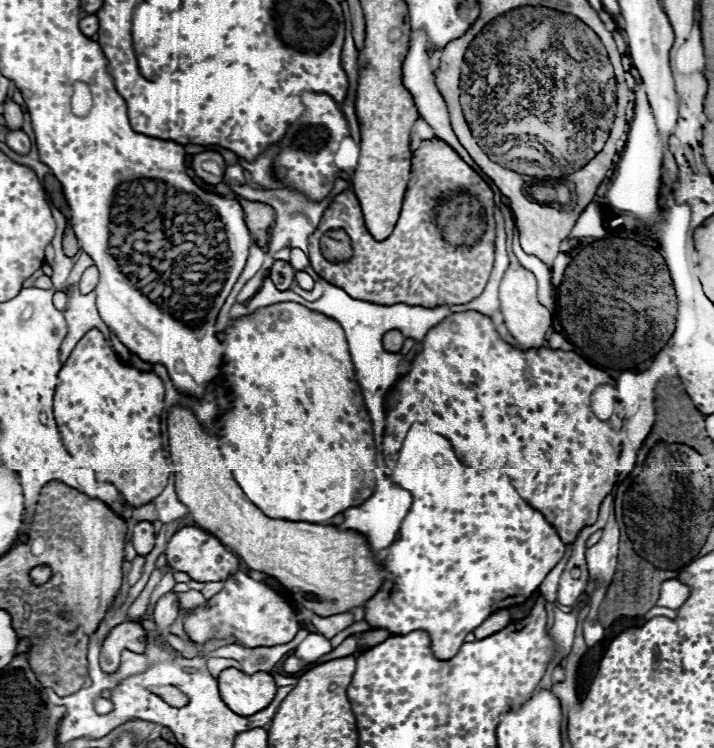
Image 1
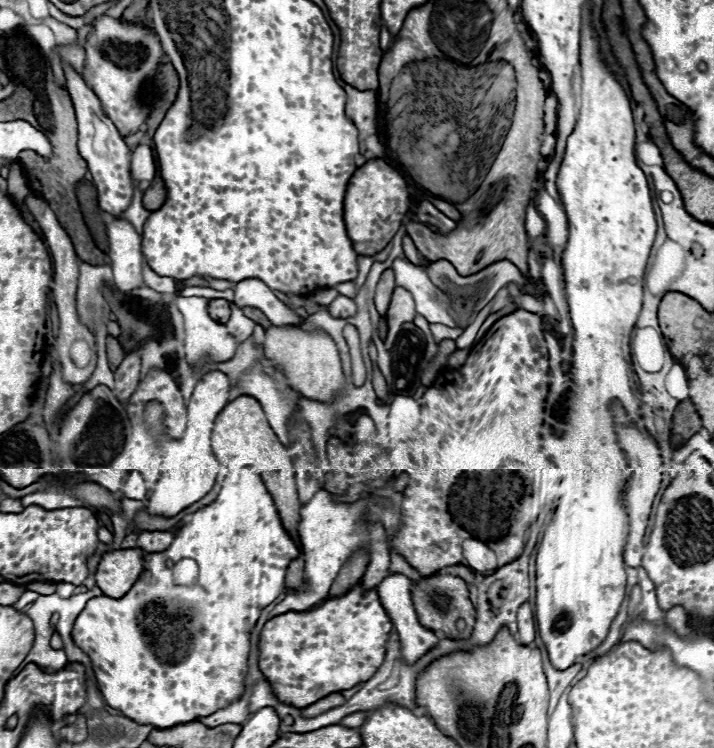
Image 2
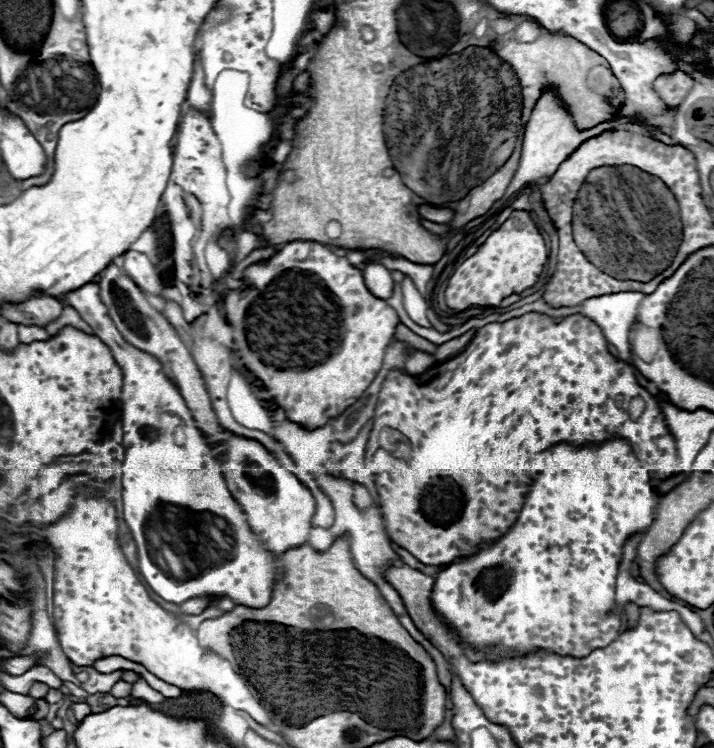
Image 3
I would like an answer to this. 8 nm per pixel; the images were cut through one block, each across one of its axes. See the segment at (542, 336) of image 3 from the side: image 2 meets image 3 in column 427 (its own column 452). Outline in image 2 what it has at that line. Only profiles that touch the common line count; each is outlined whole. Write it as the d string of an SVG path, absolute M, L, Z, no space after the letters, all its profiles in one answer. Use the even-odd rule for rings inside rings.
M514 310L512 314L500 318L500 322L496 324L496 330L476 348L472 350L472 354L466 358L464 366L458 368L458 370L440 370L436 380L432 382L432 386L424 392L422 396L422 420L420 420L420 426L418 426L418 432L414 436L414 440L410 442L402 442L398 444L394 450L404 450L406 452L406 472L410 474L412 472L412 480L410 484L406 486L406 492L404 492L404 500L402 500L402 506L400 506L400 512L404 514L404 522L402 526L398 528L392 544L396 548L396 552L400 552L418 572L422 574L434 574L440 570L440 566L452 566L452 564L464 564L468 566L466 558L462 556L462 542L466 540L478 540L472 538L472 534L468 530L464 530L462 526L458 526L448 510L450 506L450 492L452 492L452 486L456 484L458 476L464 474L464 472L474 472L474 470L496 470L500 468L502 462L510 460L512 462L512 452L538 452L540 450L540 420L544 416L544 400L546 400L546 394L548 394L548 350L546 350L546 342L544 342L544 336L542 336L542 318L538 314L532 314L532 312L526 312L526 310Z

